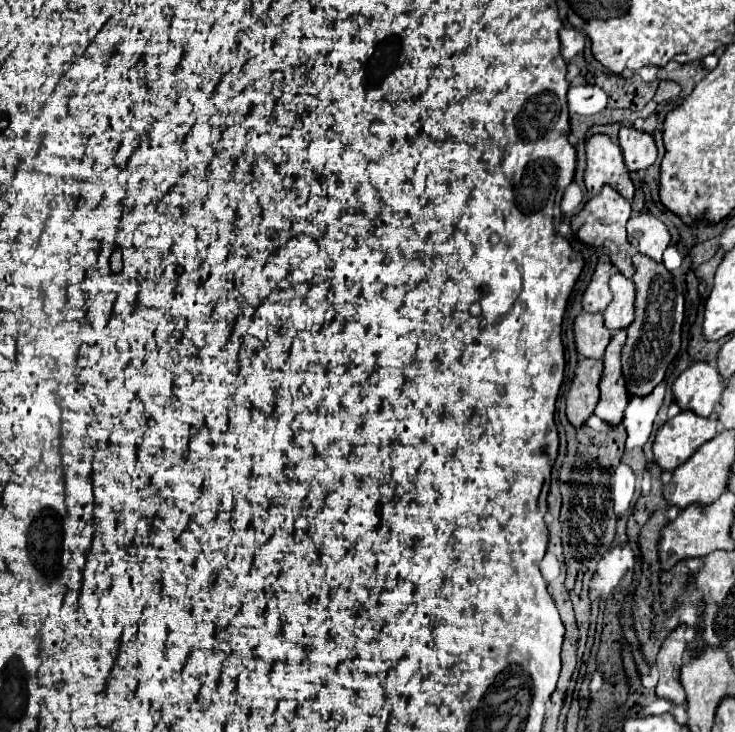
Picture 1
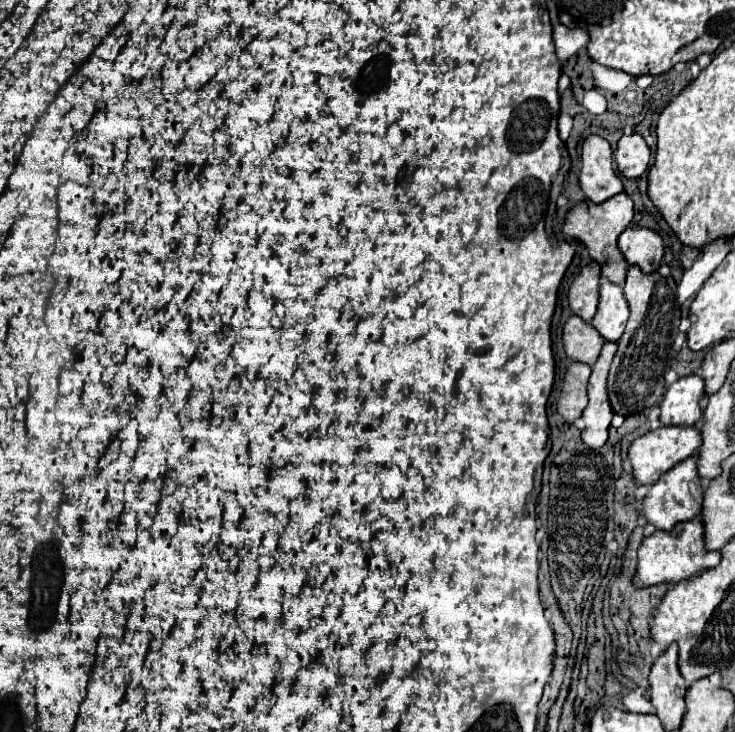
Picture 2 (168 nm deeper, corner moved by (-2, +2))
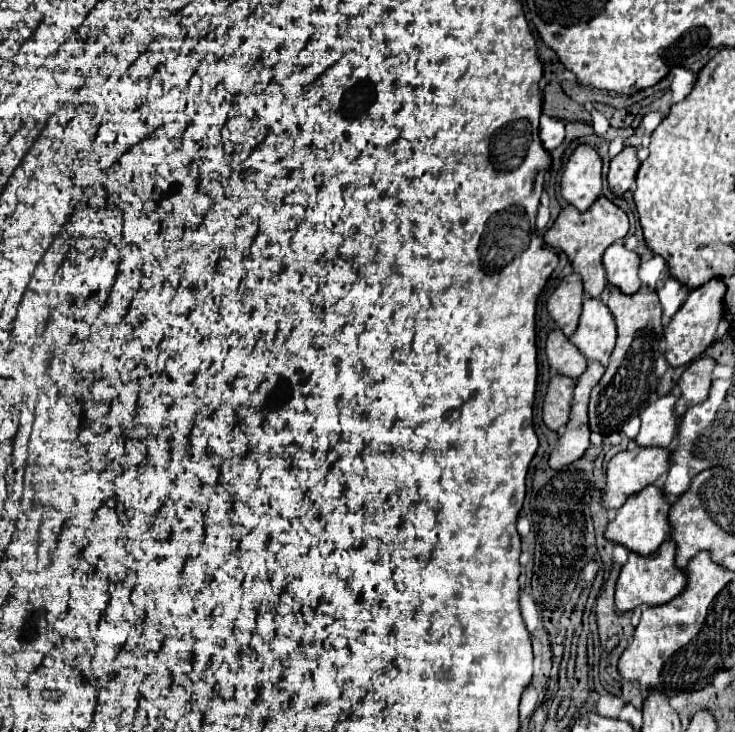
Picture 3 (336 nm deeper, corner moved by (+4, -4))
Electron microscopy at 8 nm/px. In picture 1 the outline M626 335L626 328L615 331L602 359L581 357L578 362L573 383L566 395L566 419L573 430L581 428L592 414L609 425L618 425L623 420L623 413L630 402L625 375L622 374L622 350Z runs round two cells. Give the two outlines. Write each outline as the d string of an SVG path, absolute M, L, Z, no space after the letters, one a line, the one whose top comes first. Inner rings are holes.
M627 329L615 331L603 355L600 397L594 414L609 425L618 425L630 402L626 391L625 375L622 374L622 350L625 346Z
M581 357L575 377L566 398L566 416L571 428L576 430L594 414L599 403L603 359Z

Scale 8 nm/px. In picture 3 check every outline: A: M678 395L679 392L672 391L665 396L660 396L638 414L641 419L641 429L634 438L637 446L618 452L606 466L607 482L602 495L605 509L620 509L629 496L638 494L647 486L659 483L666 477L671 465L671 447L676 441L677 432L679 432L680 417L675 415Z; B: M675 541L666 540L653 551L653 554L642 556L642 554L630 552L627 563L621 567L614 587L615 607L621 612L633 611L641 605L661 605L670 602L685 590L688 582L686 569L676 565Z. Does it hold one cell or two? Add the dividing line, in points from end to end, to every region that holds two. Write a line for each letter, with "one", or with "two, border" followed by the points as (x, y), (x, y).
A: two, border (637, 445), (658, 445), (670, 448)
B: one

